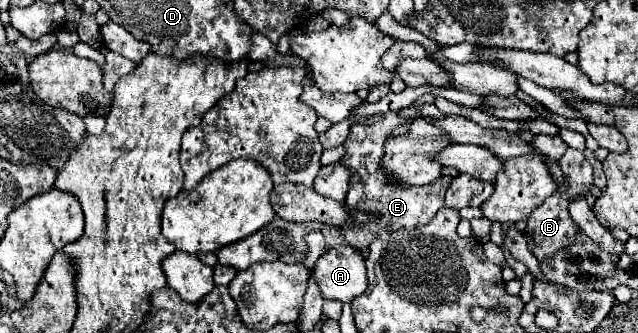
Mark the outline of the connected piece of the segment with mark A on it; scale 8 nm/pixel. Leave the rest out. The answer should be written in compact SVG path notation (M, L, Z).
M335 246L327 250L313 266L313 278L319 292L327 300L351 302L367 290L365 260L351 246Z

